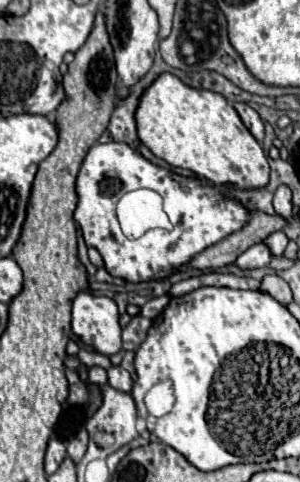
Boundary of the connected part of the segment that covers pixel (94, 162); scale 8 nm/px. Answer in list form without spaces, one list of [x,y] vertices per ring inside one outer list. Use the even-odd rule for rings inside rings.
[[[106,143],[92,145],[78,173],[76,181],[78,207],[74,219],[82,229],[82,237],[88,247],[98,249],[104,259],[106,271],[112,277],[120,277],[130,283],[164,281],[186,265],[194,255],[202,253],[206,247],[222,241],[230,233],[238,231],[250,215],[240,203],[220,199],[212,185],[202,185],[198,179],[184,179],[168,169],[162,169],[126,143]],[[134,189],[152,189],[162,195],[164,211],[174,225],[174,231],[154,229],[144,233],[140,239],[126,239],[120,231],[118,219],[114,215],[118,199]]]

